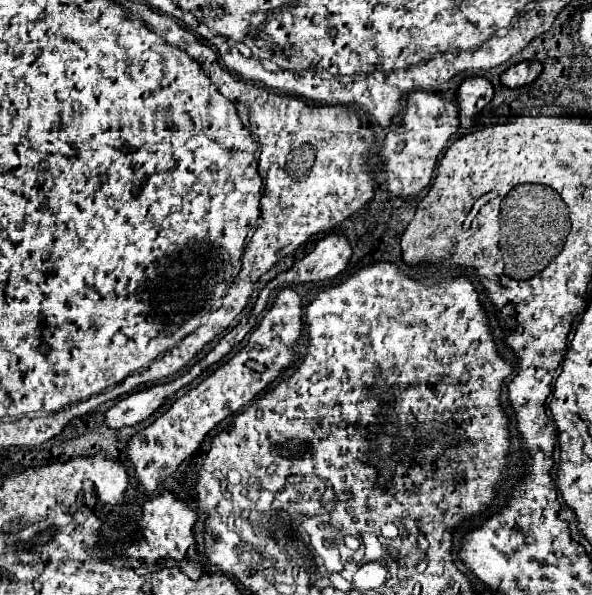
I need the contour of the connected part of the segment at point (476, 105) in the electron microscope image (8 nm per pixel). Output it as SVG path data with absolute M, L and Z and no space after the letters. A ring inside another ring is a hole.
M483 77L465 79L457 91L457 103L461 107L461 127L475 125L475 117L493 101L493 85Z

